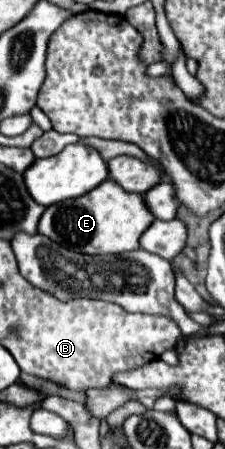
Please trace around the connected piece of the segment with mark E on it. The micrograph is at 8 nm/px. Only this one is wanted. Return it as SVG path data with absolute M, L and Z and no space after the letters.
M105 179L97 189L93 189L93 193L87 193L85 197L47 207L39 221L39 233L77 253L107 255L139 249L139 237L151 223L153 215L147 211L143 195L127 193L115 181Z

